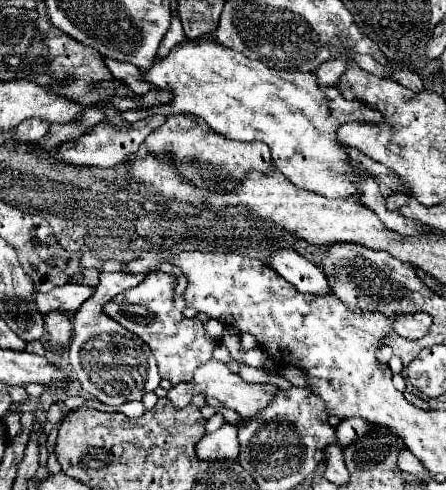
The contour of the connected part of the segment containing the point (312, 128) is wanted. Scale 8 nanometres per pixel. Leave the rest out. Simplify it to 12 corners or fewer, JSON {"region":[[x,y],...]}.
{"region":[[185,39],[141,77],[227,139],[327,199],[359,193],[387,229],[379,185],[347,163],[341,123],[381,113],[315,73],[275,71]]}

